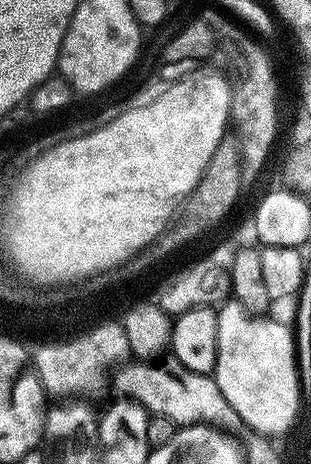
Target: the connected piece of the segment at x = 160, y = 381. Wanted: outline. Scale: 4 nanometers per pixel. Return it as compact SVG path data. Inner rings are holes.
M173 356L154 361L137 361L134 364L125 363L120 366L122 368L115 369L117 372L114 376L114 386L119 395L135 400L151 415L170 419L176 426L188 427L192 424L207 423L224 428L241 427L237 412L226 402L211 375L198 375L186 370Z

